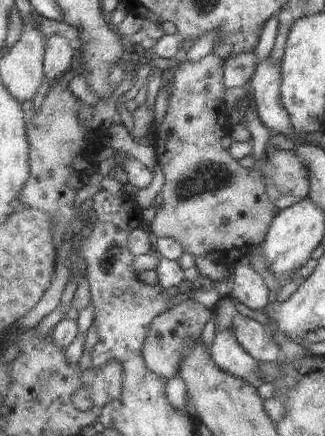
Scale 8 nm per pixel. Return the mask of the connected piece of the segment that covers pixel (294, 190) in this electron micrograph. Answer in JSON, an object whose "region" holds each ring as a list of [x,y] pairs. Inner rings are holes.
{"region":[[[266,150],[263,157],[264,163],[259,167],[262,173],[262,182],[267,199],[278,209],[282,210],[305,199],[308,190],[306,168],[296,158],[291,150]]]}

